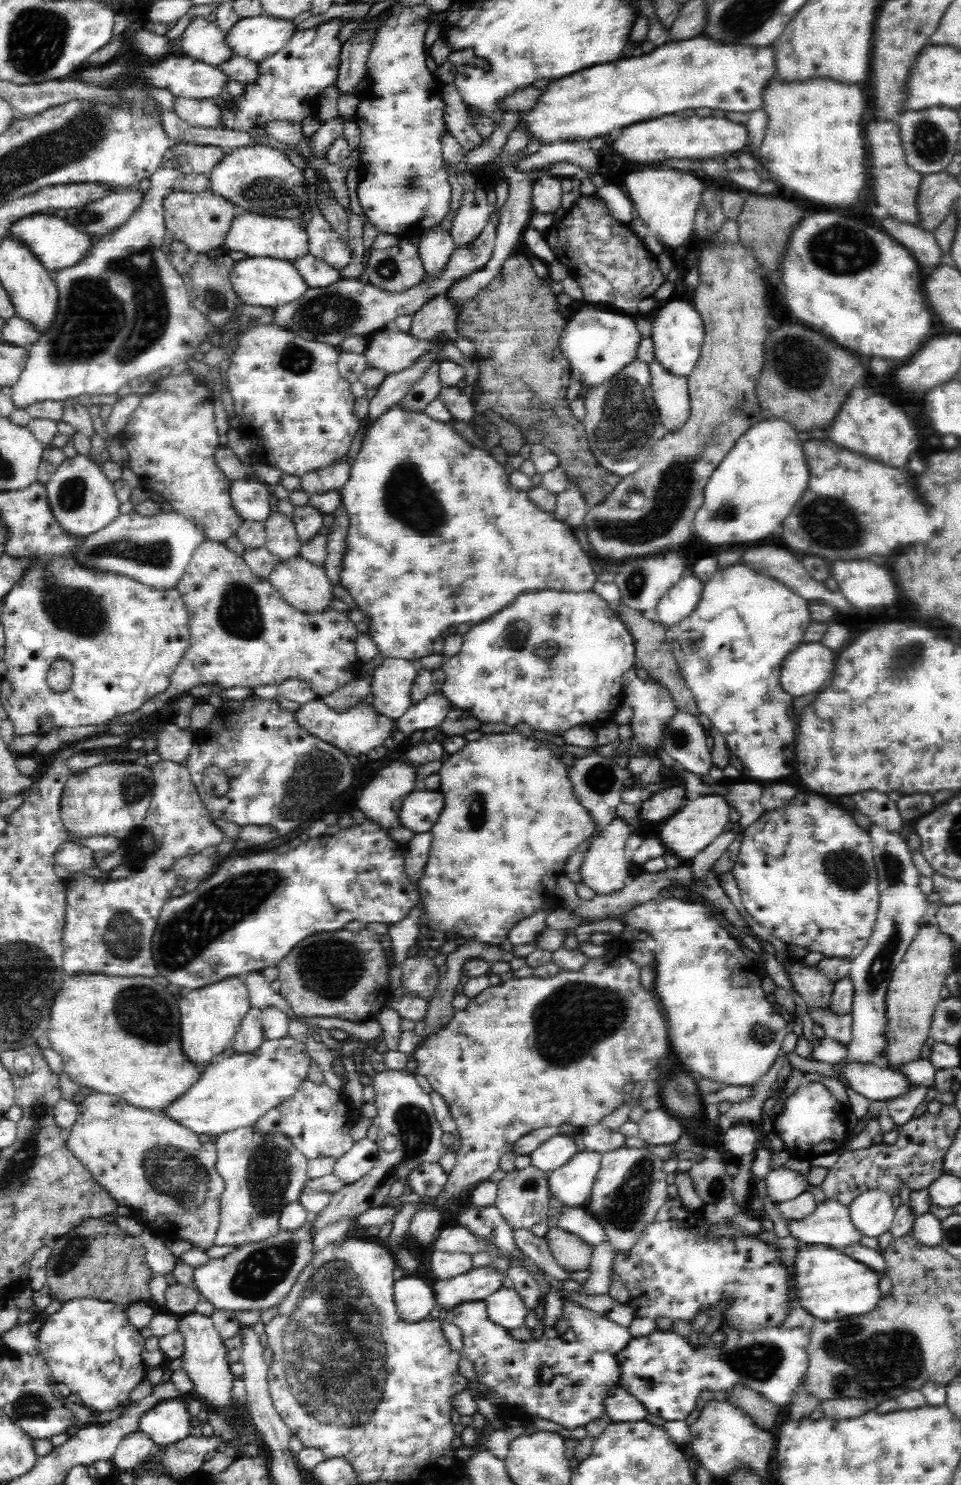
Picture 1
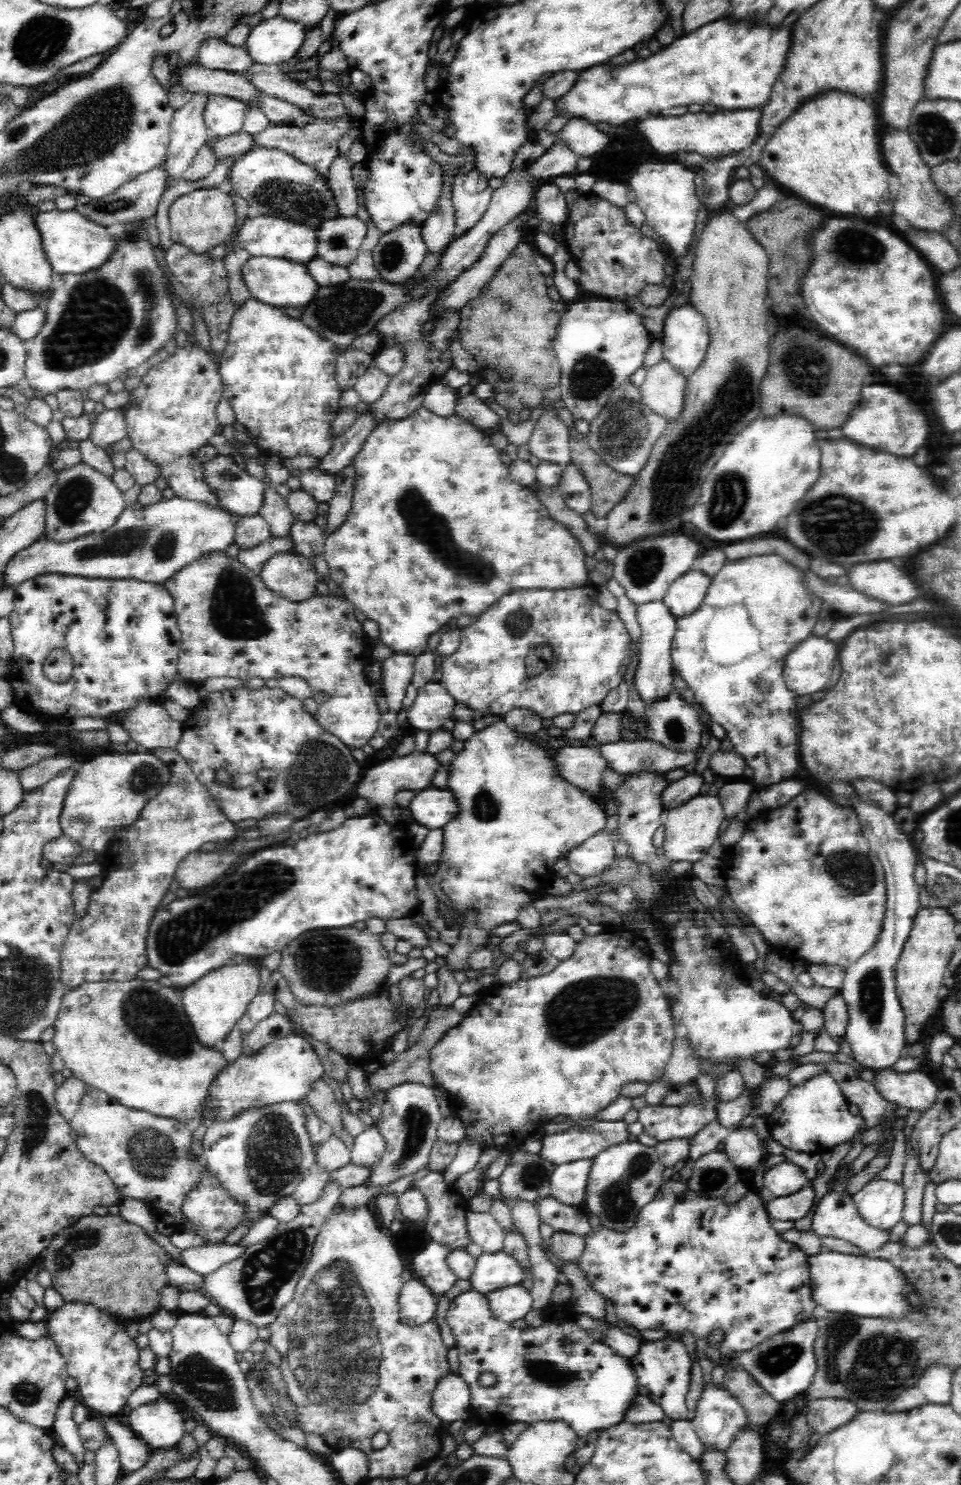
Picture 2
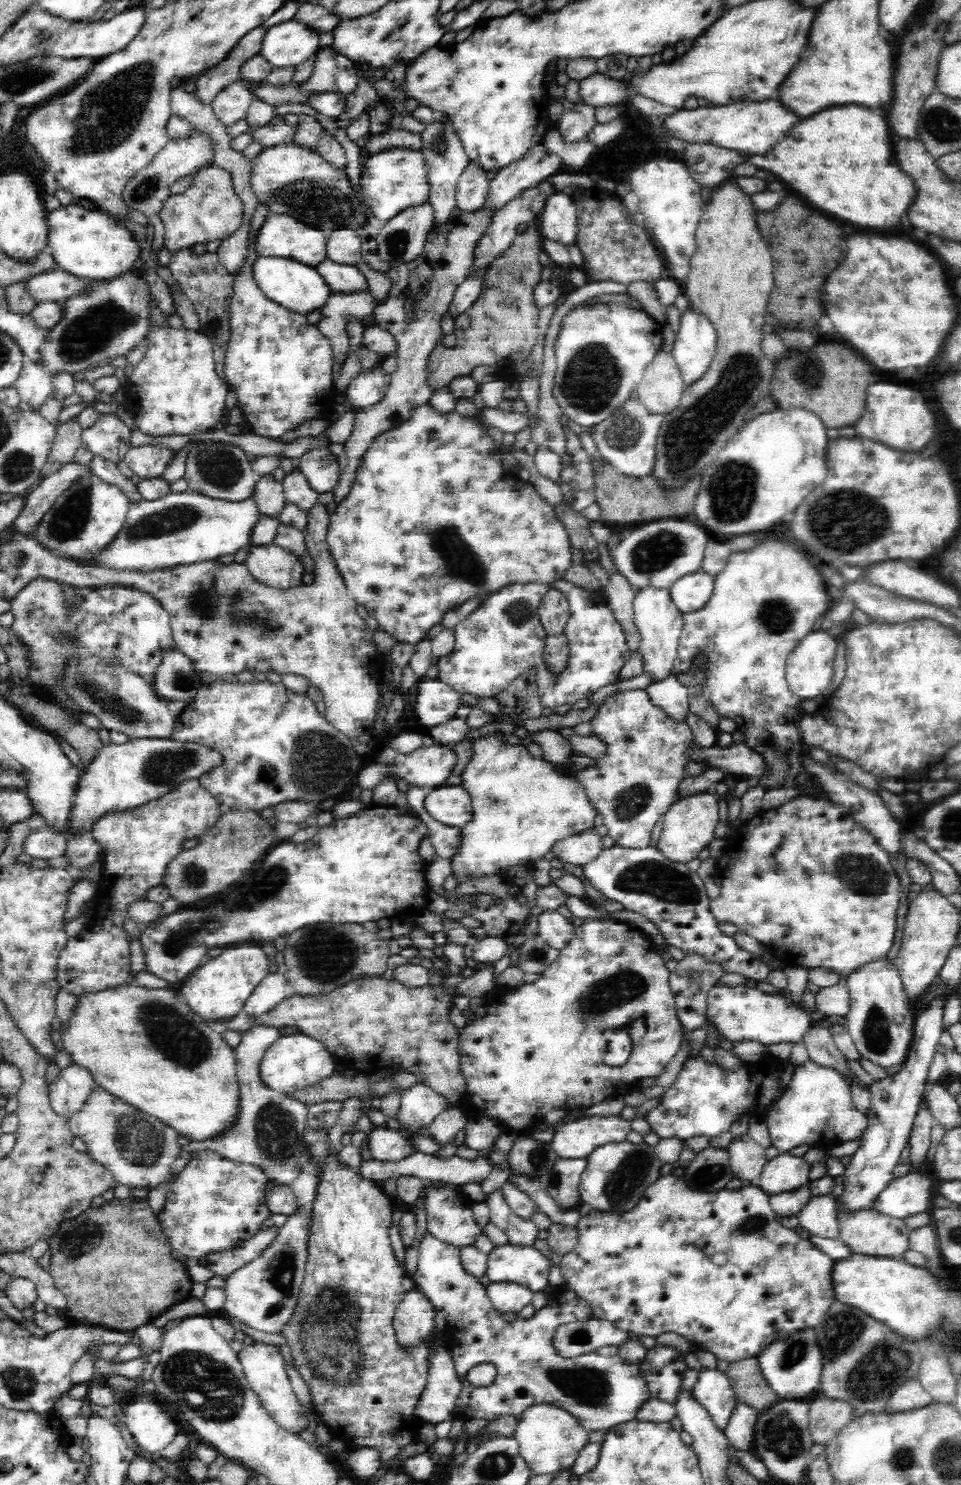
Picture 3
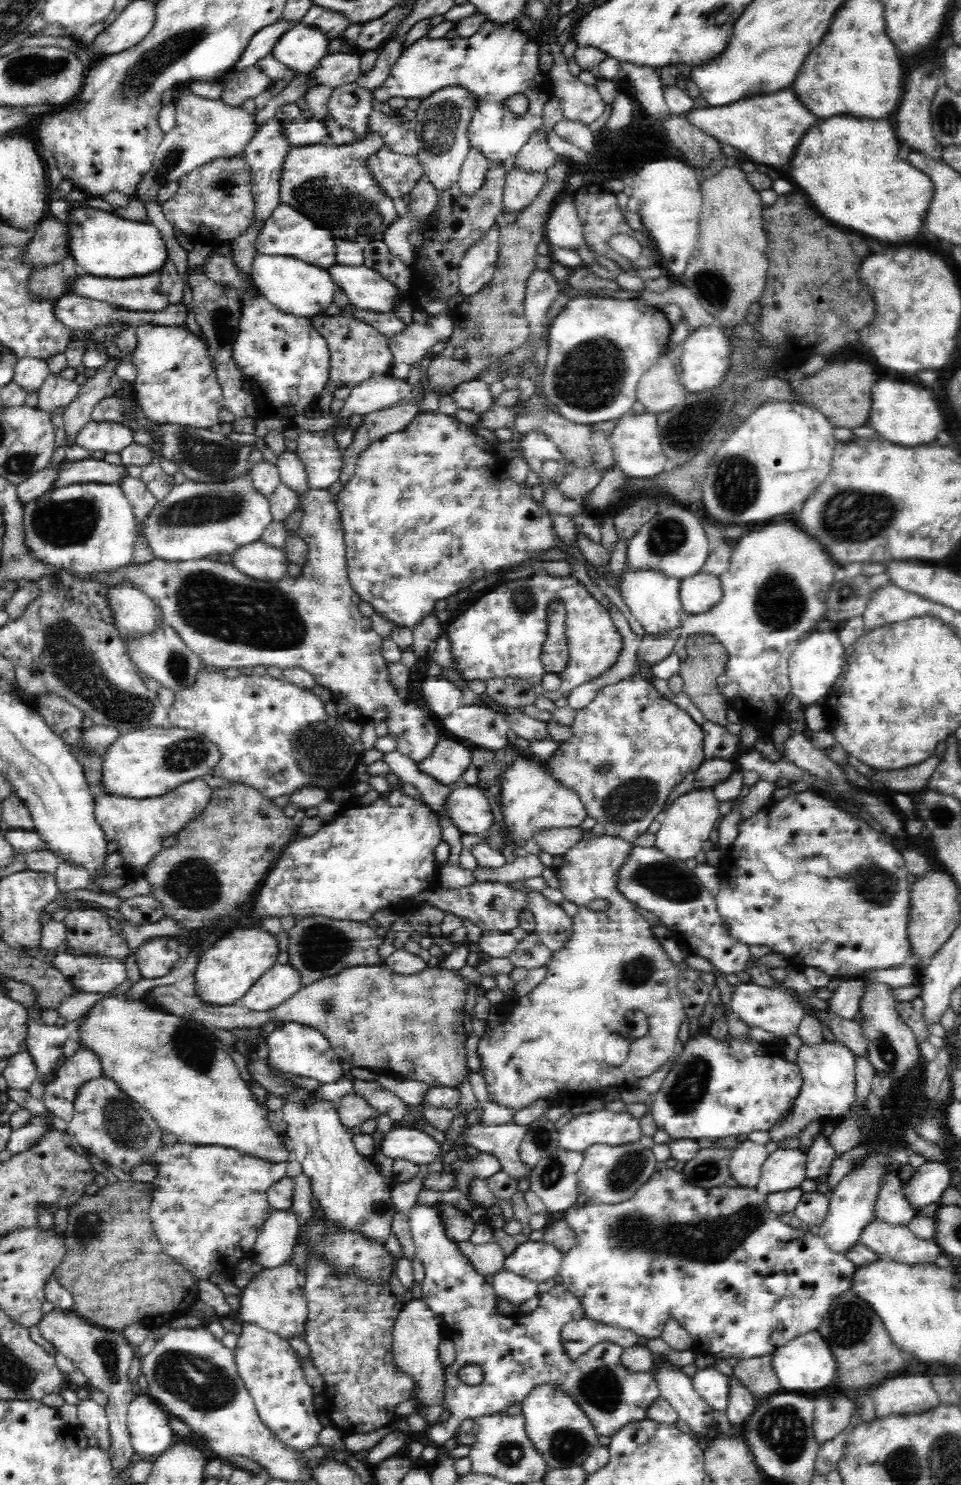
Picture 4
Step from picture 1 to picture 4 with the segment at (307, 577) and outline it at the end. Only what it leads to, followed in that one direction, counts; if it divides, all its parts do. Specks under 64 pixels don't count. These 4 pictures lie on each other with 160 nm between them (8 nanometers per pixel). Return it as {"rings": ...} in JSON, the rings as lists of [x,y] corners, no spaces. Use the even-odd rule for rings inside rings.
{"rings":[[[262,541],[241,546],[232,553],[233,565],[250,578],[278,582],[288,577],[290,562],[283,549]]]}

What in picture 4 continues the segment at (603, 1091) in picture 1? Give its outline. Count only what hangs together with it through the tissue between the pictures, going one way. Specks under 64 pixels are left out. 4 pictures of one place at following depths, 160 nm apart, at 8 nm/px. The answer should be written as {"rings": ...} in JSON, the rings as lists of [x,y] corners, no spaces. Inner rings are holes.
{"rings":[[[604,834],[584,839],[584,842],[577,843],[565,852],[563,857],[566,862],[562,868],[558,868],[560,891],[566,901],[578,907],[578,913],[573,918],[580,920],[572,920],[574,932],[568,942],[553,954],[546,966],[544,980],[529,994],[513,998],[509,1004],[502,1003],[499,1008],[502,1020],[493,1028],[486,1025],[484,1032],[478,1036],[476,1053],[488,1100],[507,1106],[514,1112],[537,1100],[553,1104],[573,1096],[581,1101],[600,1096],[606,1088],[633,1088],[639,1079],[650,1076],[674,1057],[678,1031],[685,1018],[682,996],[677,986],[679,970],[654,938],[650,924],[636,914],[636,906],[616,889],[615,877],[632,846],[623,838]],[[600,898],[608,900],[610,904],[604,912],[595,912],[589,905]],[[635,1010],[646,1015],[648,1032],[642,1038],[632,1037],[627,1024],[626,1013]],[[612,1034],[623,1036],[630,1044],[626,1062],[622,1066],[610,1066],[604,1061],[604,1044]]]}

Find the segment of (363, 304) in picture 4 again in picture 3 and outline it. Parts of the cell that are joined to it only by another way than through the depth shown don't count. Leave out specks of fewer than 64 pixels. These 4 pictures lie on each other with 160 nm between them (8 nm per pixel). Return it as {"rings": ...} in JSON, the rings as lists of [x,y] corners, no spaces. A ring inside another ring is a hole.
{"rings":[[[326,258],[316,265],[315,269],[319,271],[332,293],[350,294],[369,290],[367,278],[356,265],[338,264]]]}

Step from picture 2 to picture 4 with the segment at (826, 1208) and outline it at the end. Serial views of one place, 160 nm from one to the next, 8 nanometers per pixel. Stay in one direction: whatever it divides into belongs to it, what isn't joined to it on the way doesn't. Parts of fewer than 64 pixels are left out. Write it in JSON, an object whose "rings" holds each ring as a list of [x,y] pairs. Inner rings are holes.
{"rings":[[[872,1220],[862,1228],[858,1242],[880,1258],[892,1259],[902,1264],[930,1262],[940,1252],[935,1239],[921,1241],[907,1225],[890,1225]]]}

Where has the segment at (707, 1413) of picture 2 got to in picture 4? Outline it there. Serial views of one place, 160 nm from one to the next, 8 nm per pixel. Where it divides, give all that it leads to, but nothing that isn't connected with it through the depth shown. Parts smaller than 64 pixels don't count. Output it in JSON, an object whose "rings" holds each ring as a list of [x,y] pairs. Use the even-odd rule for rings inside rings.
{"rings":[[[712,1366],[698,1370],[692,1378],[697,1394],[713,1409],[726,1412],[730,1400],[730,1376],[718,1372]]]}

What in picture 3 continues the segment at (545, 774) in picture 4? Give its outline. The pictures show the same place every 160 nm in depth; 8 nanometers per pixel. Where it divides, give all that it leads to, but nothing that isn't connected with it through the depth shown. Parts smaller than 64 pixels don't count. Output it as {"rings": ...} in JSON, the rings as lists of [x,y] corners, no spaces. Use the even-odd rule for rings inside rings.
{"rings":[[[495,733],[472,741],[472,756],[470,756],[470,760],[464,764],[460,777],[461,782],[458,785],[464,787],[464,790],[467,790],[468,794],[471,795],[472,820],[465,826],[460,826],[460,829],[458,829],[458,835],[460,835],[460,847],[458,853],[450,859],[451,875],[454,875],[457,879],[458,886],[464,884],[464,882],[468,882],[468,880],[472,880],[472,878],[490,878],[490,876],[498,876],[503,879],[508,878],[508,872],[515,868],[515,866],[525,866],[530,870],[536,862],[544,860],[544,857],[549,852],[552,852],[552,847],[558,846],[560,840],[579,835],[580,833],[595,828],[594,818],[596,818],[597,812],[592,802],[589,801],[585,789],[582,788],[571,775],[558,771],[557,767],[551,762],[548,762],[544,758],[538,760],[532,757],[528,749],[526,749],[526,745],[521,744],[520,741],[517,744],[508,742],[504,734]]]}

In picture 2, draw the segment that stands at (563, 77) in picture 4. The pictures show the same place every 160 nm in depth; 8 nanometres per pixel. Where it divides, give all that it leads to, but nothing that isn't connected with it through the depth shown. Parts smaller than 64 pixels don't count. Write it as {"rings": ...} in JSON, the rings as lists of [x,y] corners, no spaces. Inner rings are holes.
{"rings":[[[554,145],[549,151],[538,157],[532,164],[527,166],[527,171],[531,172],[531,178],[539,184],[551,182],[559,176],[574,176],[577,171],[578,157],[572,151],[566,149],[564,145]]]}

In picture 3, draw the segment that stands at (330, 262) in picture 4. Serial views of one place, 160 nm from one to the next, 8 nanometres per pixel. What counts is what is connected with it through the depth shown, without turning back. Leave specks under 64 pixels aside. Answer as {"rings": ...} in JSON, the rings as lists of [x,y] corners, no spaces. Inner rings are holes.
{"rings":[[[268,213],[256,234],[254,246],[258,257],[295,259],[296,262],[315,267],[326,259],[326,234],[315,227],[305,225],[292,215]]]}

